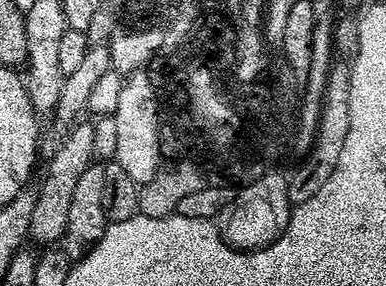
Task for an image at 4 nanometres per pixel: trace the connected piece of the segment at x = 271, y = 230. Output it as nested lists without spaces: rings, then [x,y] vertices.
[[[277,173],[264,174],[259,180],[240,187],[234,193],[231,204],[217,215],[215,225],[226,244],[243,250],[256,250],[271,245],[287,228],[291,209],[289,183],[286,175]]]

